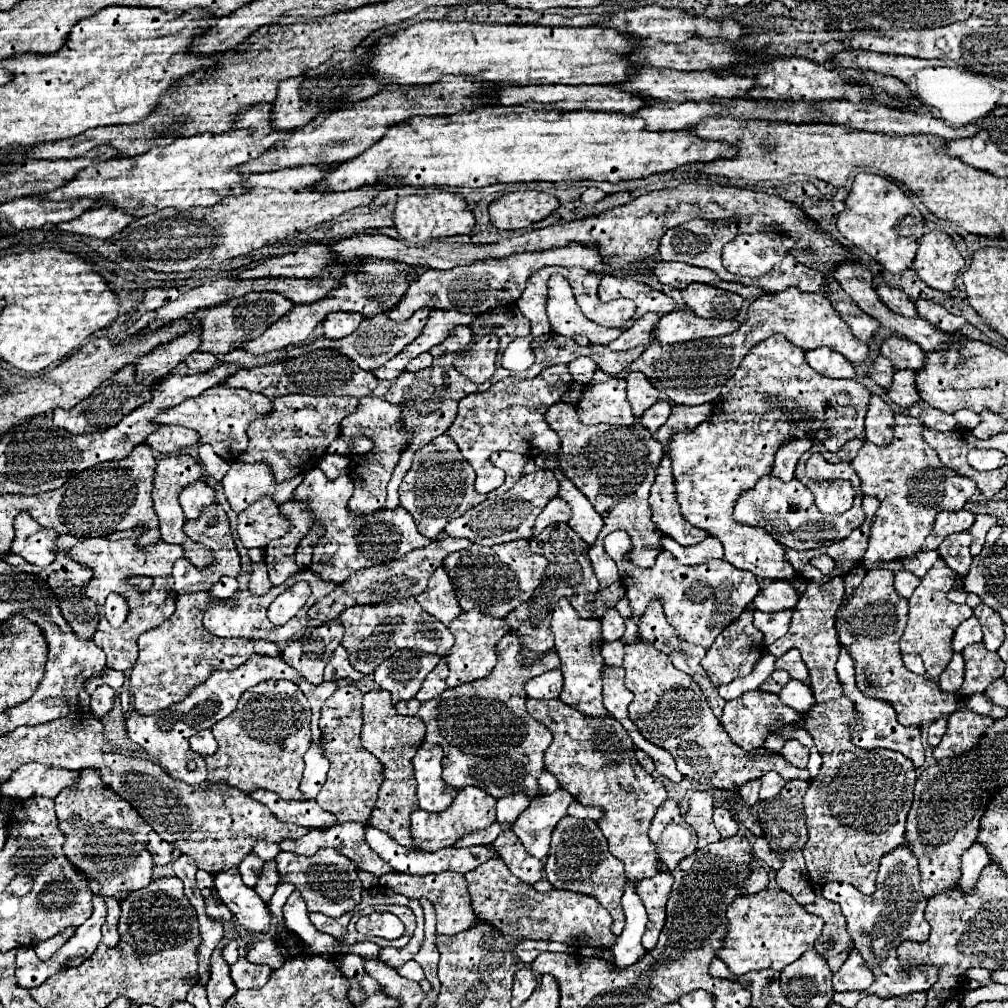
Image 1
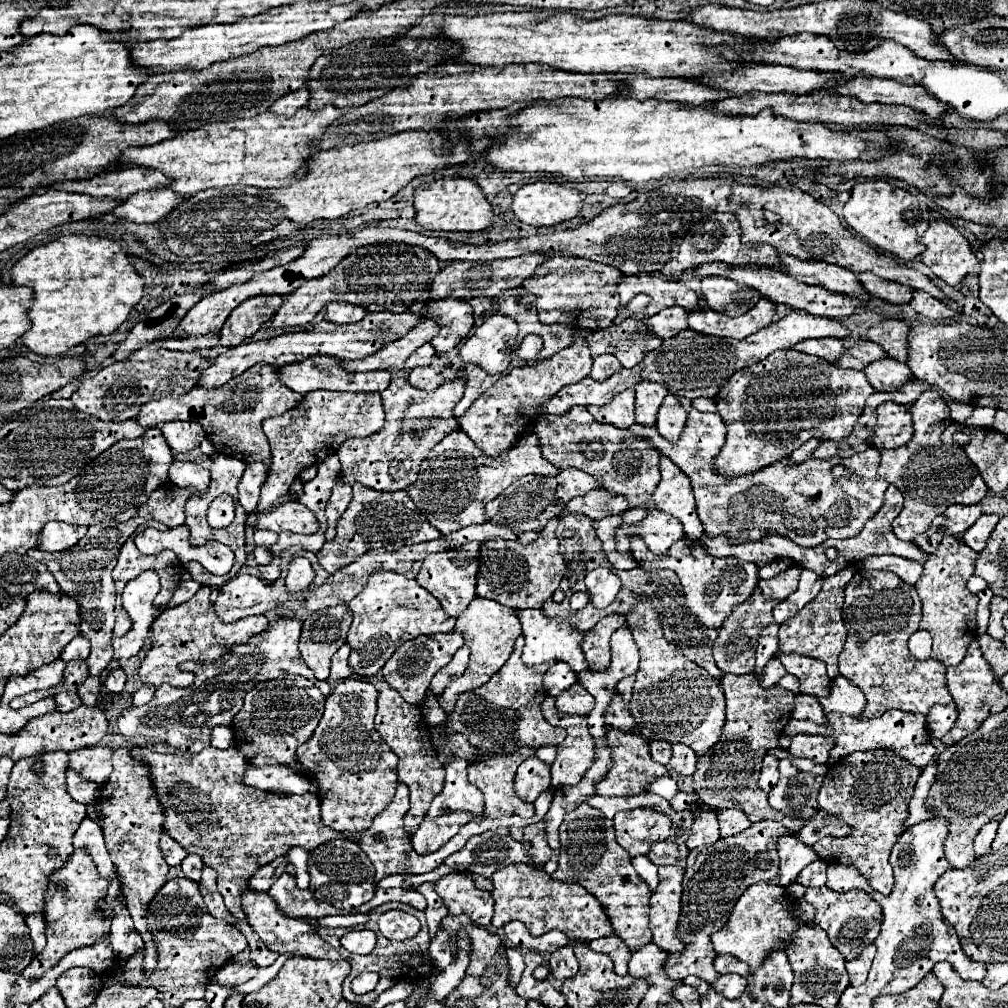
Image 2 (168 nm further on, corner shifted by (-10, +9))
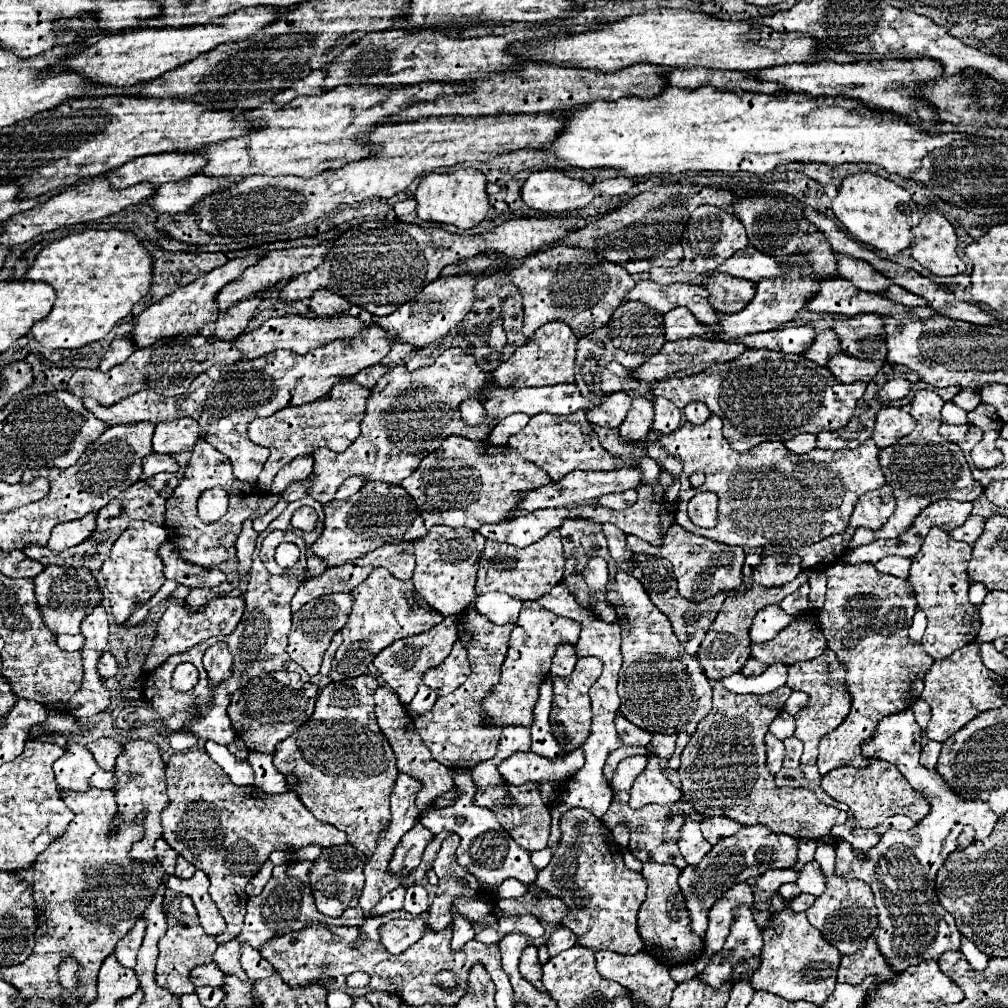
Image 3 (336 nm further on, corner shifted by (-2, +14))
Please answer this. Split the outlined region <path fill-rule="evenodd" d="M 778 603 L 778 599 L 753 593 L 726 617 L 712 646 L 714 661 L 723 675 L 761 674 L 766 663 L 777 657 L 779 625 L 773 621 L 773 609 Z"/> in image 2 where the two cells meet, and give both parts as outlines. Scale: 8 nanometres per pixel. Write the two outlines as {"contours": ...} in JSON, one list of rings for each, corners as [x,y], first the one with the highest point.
{"contours":[[[[753,593],[744,603],[733,609],[719,628],[718,637],[712,646],[714,661],[723,675],[755,674],[755,655],[758,647],[759,633],[773,620],[773,609],[778,605],[778,599],[765,597],[762,593]]],[[[770,622],[759,633],[758,647],[755,655],[755,675],[763,673],[766,663],[777,657],[778,651],[778,632],[779,625],[777,622]]]]}

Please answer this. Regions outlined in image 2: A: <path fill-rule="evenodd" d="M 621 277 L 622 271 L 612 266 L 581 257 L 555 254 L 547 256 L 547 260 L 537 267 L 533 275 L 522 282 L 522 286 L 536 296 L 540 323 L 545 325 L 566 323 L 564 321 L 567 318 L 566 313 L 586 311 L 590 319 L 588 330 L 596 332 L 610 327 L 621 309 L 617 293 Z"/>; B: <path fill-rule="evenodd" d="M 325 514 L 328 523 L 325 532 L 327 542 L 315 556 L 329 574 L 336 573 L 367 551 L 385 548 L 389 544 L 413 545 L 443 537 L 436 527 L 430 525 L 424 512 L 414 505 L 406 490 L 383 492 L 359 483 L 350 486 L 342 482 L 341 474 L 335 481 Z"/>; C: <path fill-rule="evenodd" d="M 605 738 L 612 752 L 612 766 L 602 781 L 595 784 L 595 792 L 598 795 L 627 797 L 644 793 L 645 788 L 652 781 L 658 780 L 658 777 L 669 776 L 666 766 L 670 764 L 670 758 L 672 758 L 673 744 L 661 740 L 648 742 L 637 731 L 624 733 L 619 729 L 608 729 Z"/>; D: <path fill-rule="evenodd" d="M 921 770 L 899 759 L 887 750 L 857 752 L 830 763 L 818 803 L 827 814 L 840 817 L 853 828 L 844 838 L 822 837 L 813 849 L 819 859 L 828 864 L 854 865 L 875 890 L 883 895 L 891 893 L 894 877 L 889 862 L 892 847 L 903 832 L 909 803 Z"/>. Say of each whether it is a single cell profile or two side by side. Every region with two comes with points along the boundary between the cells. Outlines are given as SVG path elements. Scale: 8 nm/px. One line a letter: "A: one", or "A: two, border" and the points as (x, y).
A: one
B: two, border (353, 486), (352, 498), (336, 521), (333, 537), (327, 540)
C: two, border (649, 742), (648, 746), (651, 757), (665, 766)
D: one

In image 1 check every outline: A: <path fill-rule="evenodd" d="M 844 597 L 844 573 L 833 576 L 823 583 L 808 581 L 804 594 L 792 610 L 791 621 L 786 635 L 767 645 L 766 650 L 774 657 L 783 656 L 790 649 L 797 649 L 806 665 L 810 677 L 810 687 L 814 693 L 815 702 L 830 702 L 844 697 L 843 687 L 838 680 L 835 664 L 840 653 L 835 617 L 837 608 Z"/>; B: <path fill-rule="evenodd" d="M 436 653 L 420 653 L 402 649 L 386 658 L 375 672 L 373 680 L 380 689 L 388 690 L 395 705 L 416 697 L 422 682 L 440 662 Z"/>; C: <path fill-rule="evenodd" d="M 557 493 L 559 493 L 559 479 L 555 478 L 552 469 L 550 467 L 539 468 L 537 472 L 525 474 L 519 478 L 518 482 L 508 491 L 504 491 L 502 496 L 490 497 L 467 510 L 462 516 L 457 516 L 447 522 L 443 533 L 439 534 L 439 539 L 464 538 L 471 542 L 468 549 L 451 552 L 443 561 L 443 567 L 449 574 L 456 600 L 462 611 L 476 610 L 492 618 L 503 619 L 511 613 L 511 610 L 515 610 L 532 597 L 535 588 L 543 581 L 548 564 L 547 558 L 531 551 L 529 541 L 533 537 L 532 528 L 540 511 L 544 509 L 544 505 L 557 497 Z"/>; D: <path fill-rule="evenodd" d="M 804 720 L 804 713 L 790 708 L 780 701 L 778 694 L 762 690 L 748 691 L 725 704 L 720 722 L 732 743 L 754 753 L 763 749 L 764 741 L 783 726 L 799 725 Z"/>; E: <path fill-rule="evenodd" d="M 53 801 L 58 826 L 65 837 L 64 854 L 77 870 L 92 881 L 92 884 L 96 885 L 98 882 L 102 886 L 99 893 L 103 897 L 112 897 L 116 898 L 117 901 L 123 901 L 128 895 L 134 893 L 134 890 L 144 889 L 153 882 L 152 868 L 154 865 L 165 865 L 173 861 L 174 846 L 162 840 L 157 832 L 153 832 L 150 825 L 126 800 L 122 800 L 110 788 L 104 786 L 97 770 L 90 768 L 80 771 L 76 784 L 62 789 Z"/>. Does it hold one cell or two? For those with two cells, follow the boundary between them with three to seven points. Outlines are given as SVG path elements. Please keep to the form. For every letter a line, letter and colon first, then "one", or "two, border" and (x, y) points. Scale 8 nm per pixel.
A: one
B: one
C: two, border (529, 540), (519, 538), (494, 544), (471, 543)
D: one
E: two, border (151, 831), (147, 834), (146, 848), (155, 864)

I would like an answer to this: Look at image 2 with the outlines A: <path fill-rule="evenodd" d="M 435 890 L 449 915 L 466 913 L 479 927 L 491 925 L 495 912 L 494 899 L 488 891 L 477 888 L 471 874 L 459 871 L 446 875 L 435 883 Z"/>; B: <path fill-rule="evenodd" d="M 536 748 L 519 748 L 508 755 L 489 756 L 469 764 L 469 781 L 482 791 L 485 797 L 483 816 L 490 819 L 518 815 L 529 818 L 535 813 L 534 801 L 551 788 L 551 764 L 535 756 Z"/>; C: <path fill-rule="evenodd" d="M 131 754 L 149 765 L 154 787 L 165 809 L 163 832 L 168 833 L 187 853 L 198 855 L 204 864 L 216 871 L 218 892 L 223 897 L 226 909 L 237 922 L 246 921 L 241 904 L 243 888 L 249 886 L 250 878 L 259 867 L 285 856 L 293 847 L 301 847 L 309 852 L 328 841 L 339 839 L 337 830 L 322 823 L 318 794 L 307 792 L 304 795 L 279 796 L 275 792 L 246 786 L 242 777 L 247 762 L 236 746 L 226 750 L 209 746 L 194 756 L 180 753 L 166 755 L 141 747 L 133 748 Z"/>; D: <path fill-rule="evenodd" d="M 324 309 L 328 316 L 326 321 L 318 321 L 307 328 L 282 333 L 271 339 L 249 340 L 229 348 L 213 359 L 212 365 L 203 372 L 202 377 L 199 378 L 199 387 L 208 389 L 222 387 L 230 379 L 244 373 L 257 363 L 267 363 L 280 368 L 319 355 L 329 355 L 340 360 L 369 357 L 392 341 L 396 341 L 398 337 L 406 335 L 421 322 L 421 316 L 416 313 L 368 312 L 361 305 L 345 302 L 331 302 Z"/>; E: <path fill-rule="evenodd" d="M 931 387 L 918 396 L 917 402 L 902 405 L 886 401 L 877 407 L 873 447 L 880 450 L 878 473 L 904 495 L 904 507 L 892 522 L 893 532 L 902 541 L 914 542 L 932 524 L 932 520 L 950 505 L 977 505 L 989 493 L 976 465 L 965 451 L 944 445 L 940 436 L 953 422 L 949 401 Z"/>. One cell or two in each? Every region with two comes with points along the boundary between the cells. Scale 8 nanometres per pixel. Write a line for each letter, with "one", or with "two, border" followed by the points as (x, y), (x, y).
A: one
B: two, border (534, 756), (528, 756), (517, 767), (513, 783), (515, 794), (533, 804)
C: one
D: two, border (369, 312), (354, 322), (338, 323), (327, 320)
E: two, border (909, 405), (908, 410), (913, 429), (912, 435), (900, 446), (880, 450)

